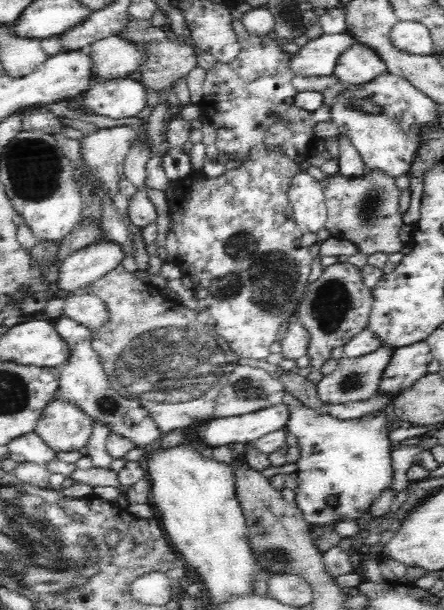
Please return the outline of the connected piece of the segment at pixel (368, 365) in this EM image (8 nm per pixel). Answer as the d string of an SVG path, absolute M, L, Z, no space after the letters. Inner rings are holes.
M381 345L377 352L363 356L363 358L342 357L338 360L335 370L319 380L317 384L319 400L322 404L347 404L369 400L379 387L383 370L392 357L392 353L392 349Z

